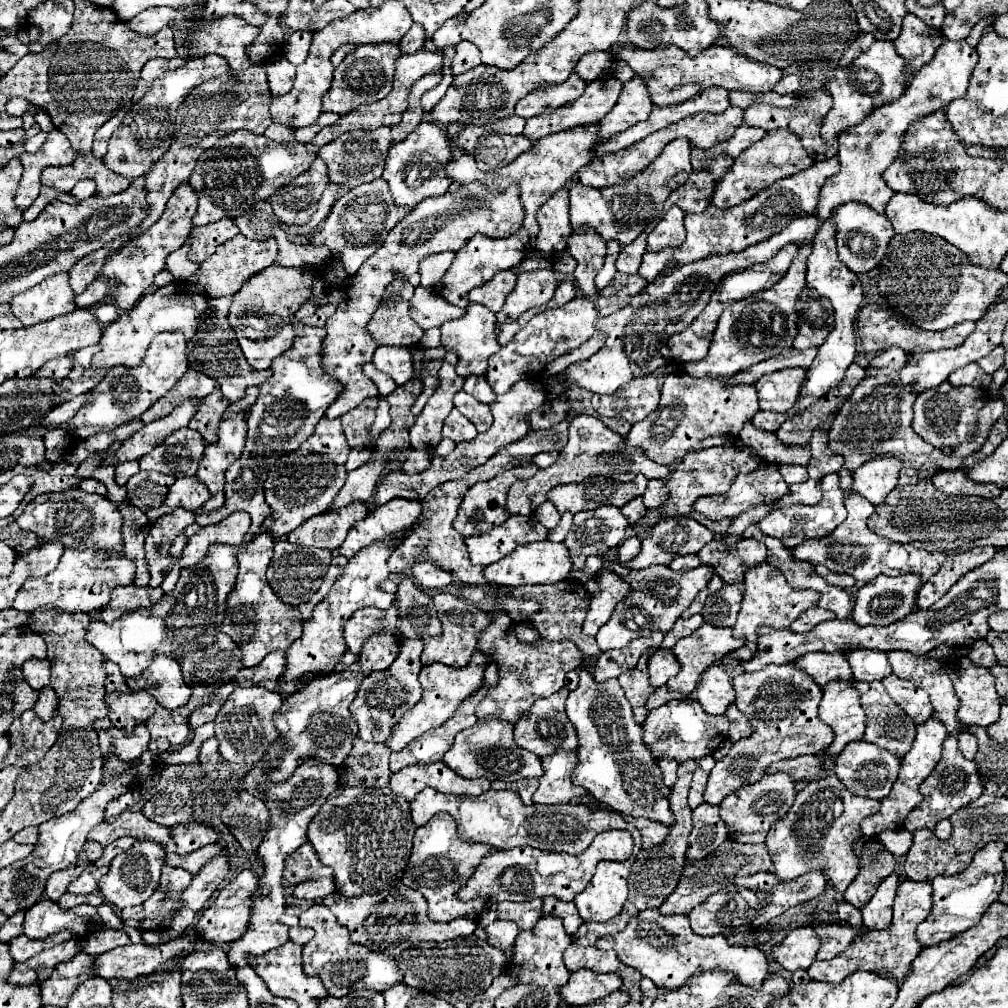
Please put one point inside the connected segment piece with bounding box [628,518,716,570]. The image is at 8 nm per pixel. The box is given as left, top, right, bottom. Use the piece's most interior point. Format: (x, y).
(676, 536)

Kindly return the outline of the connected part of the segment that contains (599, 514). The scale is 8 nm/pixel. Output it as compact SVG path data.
M598 506L574 516L564 544L570 550L574 570L582 570L588 554L604 554L626 538L628 520L614 506Z

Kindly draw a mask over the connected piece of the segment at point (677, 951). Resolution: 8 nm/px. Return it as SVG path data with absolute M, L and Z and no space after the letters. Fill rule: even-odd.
M658 910L640 912L622 932L600 938L596 946L600 950L614 950L626 966L636 968L642 976L650 978L660 990L666 992L680 990L680 986L686 984L694 974L718 968L734 972L734 978L748 988L760 988L770 976L768 958L758 946L730 946L724 936L698 936L692 932L686 916L666 918L658 914Z

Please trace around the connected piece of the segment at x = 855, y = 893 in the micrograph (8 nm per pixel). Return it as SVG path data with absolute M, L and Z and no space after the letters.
M858 838L852 844L852 850L858 856L860 872L846 888L844 900L860 908L868 902L868 898L872 898L880 878L886 878L892 870L896 870L896 860L878 838Z

